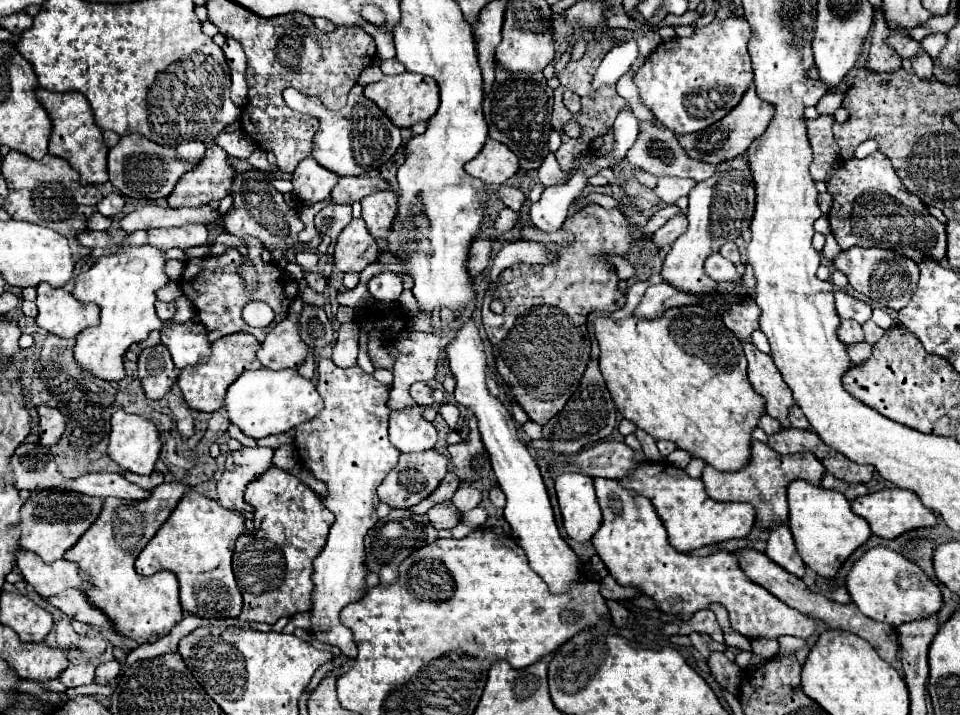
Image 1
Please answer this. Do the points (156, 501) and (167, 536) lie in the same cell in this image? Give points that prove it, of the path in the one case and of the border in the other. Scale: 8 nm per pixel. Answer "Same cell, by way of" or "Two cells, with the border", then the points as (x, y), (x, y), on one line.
Two cells, with the border (136, 561), (142, 549), (160, 530), (162, 523), (169, 519), (174, 507), (180, 502), (180, 499), (187, 493), (188, 489)

